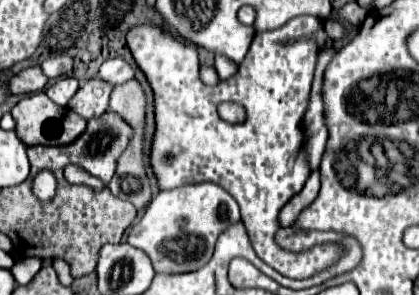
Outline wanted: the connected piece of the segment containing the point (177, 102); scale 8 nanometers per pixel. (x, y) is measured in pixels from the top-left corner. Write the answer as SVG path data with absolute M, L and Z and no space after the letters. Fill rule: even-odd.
M296 17L276 31L256 33L238 73L226 81L218 81L214 87L206 87L198 79L198 49L192 43L174 37L154 23L136 25L126 33L126 45L154 91L156 129L150 147L150 165L156 183L198 179L198 183L210 181L224 187L240 205L242 223L256 255L278 273L294 279L310 277L336 263L342 255L338 245L290 253L274 243L274 233L280 229L280 209L302 191L310 175L302 151L302 115L310 99L318 57L318 47L308 35L316 29L316 17ZM222 101L244 105L246 121L240 125L222 121L216 113Z

